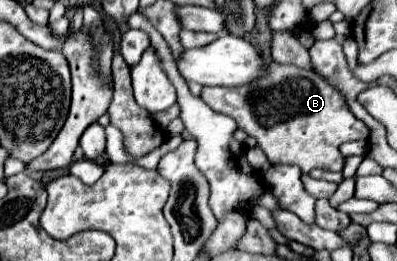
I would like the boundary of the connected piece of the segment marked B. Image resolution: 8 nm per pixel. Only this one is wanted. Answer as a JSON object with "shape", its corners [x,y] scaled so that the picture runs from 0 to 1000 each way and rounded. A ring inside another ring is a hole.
{"shape":[[[680,241],[680,295],[615,333],[509,333],[504,379],[549,433],[594,456],[599,494],[615,494],[650,540],[680,625],[751,632],[761,663],[786,648],[861,655],[866,602],[851,563],[866,540],[927,533],[927,487],[887,441],[866,364],[831,333],[816,295],[791,272],[736,249]]]}

